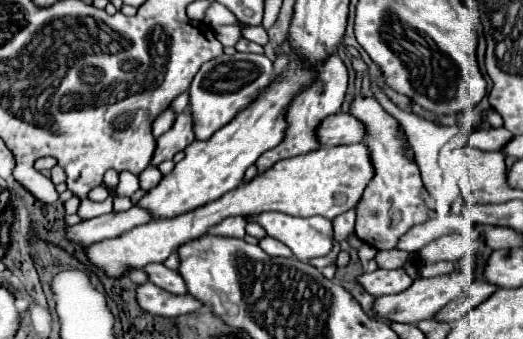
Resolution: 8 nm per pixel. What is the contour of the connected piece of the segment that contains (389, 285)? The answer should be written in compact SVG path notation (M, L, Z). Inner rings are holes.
M378 268L374 272L368 272L368 278L358 278L358 280L372 296L398 294L412 284L412 278L406 274L404 268L396 268L396 270Z

